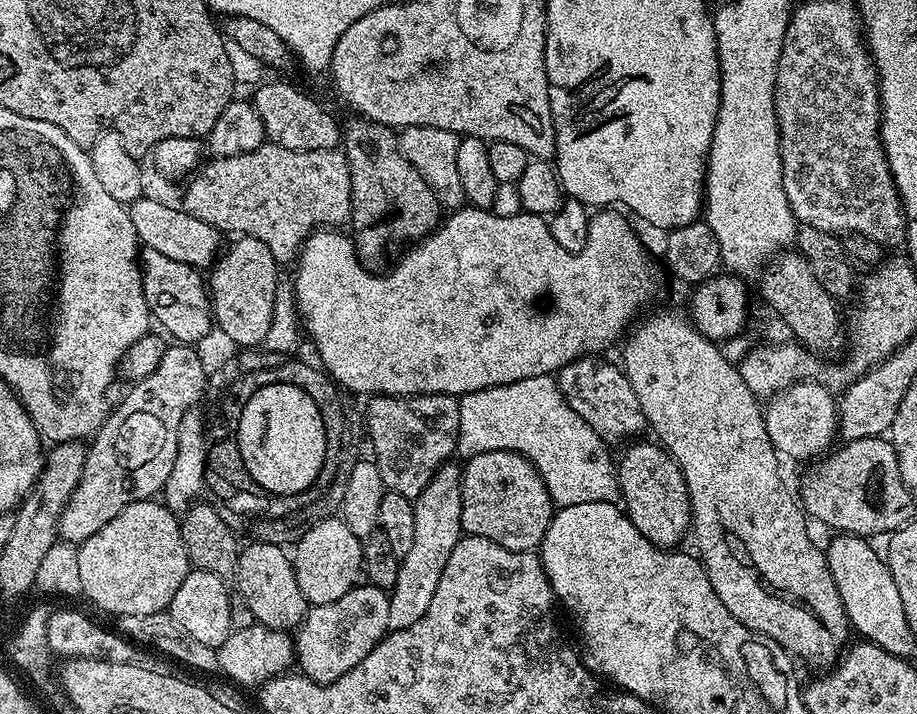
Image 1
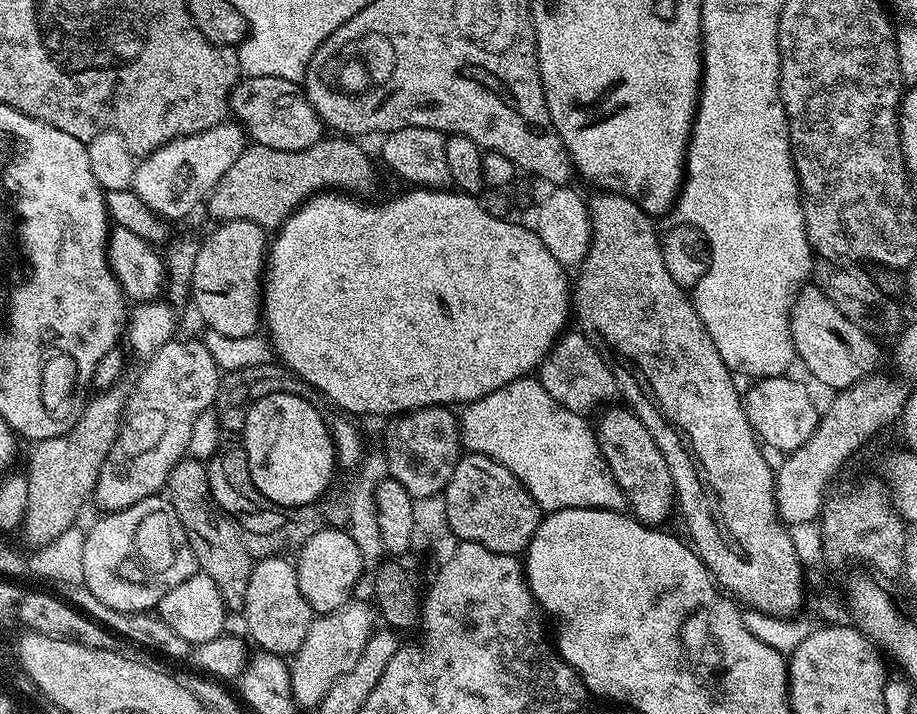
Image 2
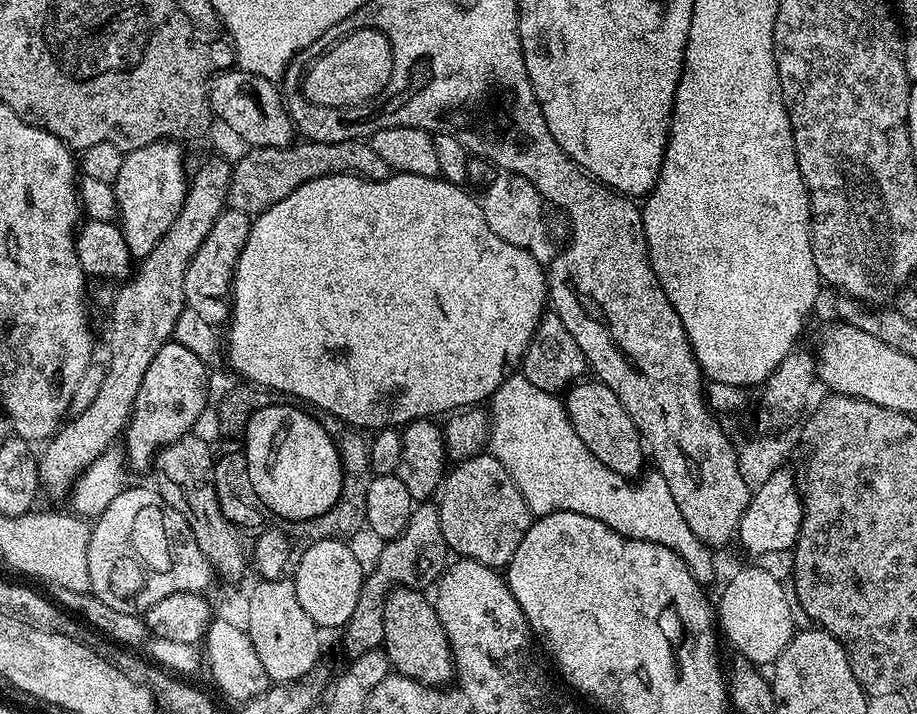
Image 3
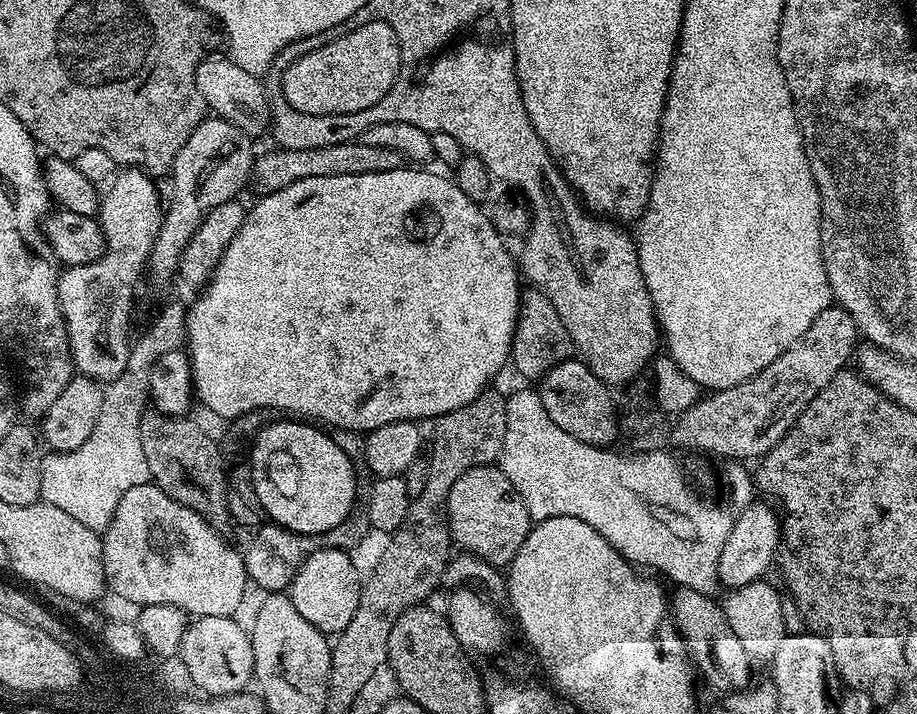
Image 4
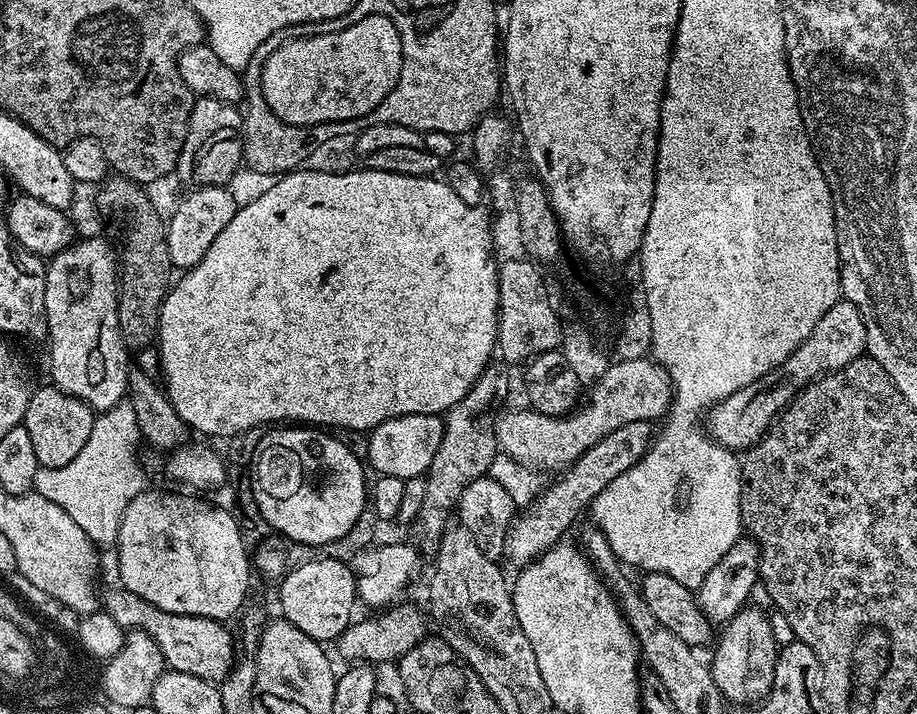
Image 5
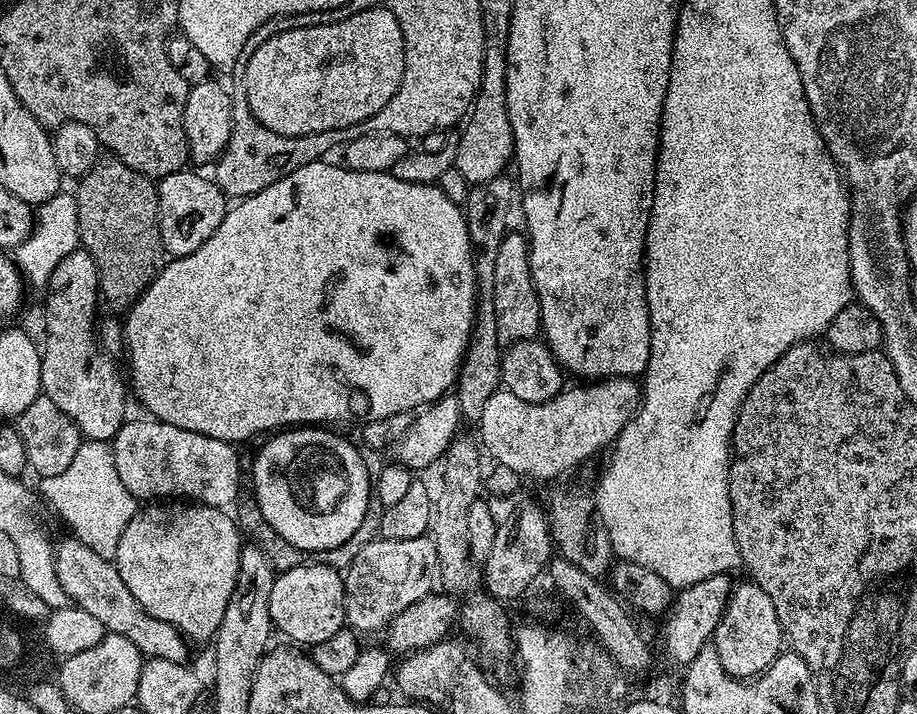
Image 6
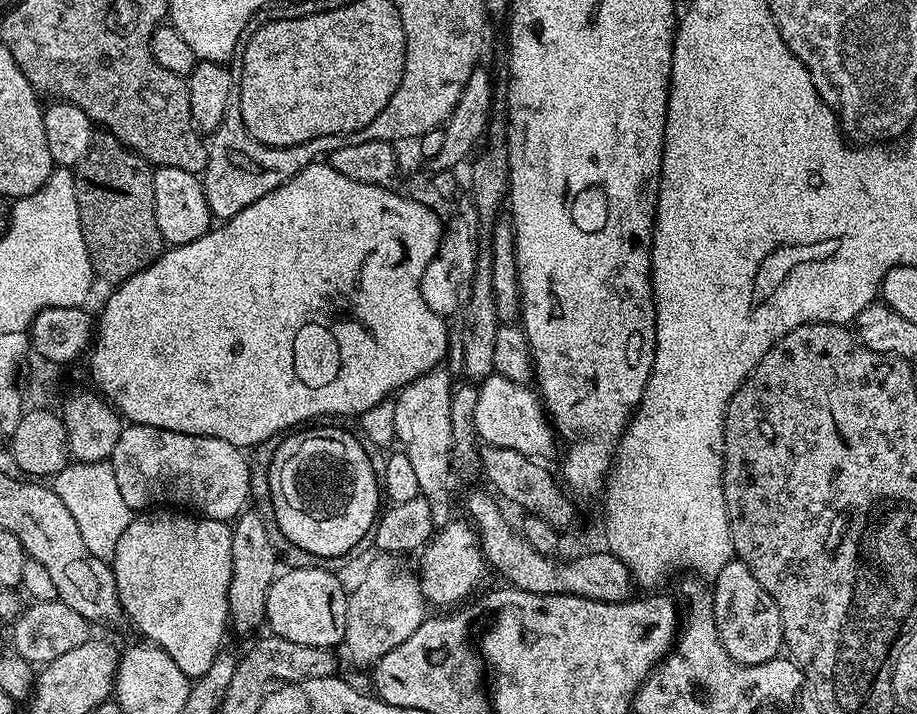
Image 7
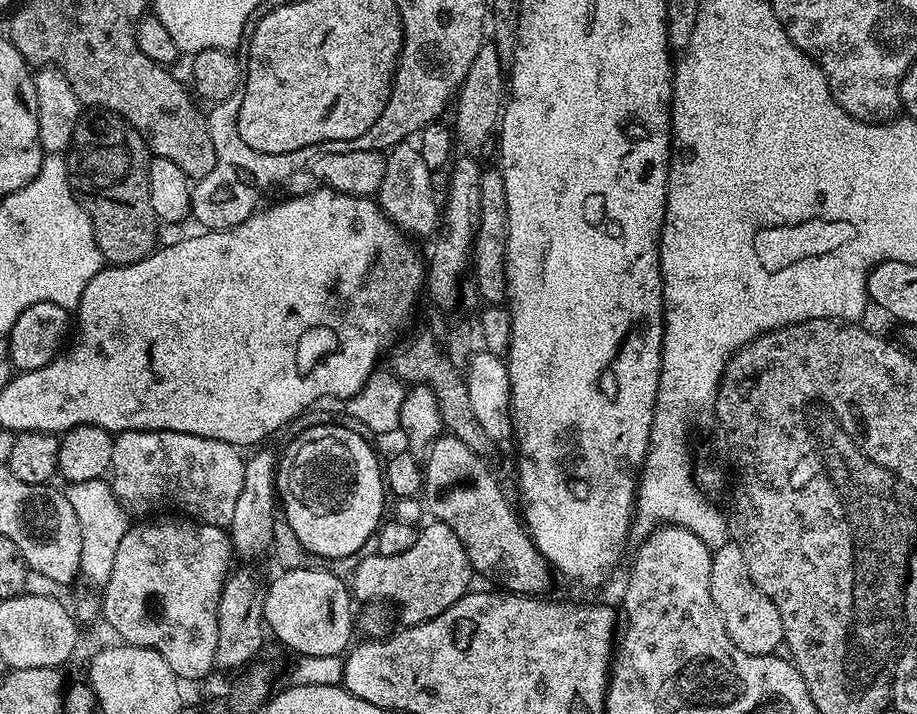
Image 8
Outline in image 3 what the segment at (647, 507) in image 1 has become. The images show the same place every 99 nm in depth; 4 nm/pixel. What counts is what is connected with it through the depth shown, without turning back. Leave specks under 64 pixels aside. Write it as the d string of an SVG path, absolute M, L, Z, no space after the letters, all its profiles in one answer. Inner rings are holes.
M584 378L567 389L563 401L574 426L574 434L578 434L578 438L586 442L586 450L590 450L590 454L594 454L594 458L598 458L602 466L610 466L614 474L636 478L644 468L646 444L640 431L636 429L632 415L625 410L622 402L618 402L618 394L614 394L610 386L595 378Z

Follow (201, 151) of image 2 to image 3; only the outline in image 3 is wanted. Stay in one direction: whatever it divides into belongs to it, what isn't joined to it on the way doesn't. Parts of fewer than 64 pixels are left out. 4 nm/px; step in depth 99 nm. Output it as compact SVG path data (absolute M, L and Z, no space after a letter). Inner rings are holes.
M159 140L150 146L142 146L138 150L127 153L122 162L122 170L118 170L118 178L114 181L116 193L116 210L118 223L126 238L126 246L132 251L133 257L143 258L158 246L158 238L170 230L170 222L178 218L178 210L188 193L189 173L184 172L184 152L179 143L170 140Z

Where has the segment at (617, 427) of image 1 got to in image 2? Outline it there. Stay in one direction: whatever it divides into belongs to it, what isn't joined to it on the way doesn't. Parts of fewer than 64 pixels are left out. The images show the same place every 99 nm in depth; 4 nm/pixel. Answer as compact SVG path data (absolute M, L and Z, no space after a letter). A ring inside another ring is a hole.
M579 330L565 331L552 345L544 361L540 363L538 379L542 390L546 390L546 394L550 394L554 402L558 402L558 406L566 406L566 410L571 412L595 413L611 405L615 401L612 399L617 399L618 396L612 365Z

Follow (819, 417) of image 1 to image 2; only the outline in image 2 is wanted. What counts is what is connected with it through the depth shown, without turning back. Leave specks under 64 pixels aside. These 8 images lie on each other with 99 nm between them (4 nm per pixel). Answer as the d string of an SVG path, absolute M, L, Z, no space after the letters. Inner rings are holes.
M790 376L757 380L751 386L748 392L745 391L742 399L744 413L757 439L764 446L770 446L783 454L802 446L817 428L820 413L807 388L802 383L790 379Z

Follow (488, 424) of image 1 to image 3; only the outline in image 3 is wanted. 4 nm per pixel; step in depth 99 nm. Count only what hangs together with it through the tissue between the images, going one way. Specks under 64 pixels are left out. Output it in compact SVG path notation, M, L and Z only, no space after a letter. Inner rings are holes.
M513 374L508 377L502 386L490 398L490 423L488 426L487 447L490 455L498 458L514 478L514 486L518 486L518 494L526 502L533 517L549 516L555 512L573 512L574 514L586 514L586 518L598 518L610 530L622 534L631 540L645 540L666 546L674 550L688 564L690 574L701 586L708 583L716 576L716 564L712 561L713 549L704 544L690 526L686 526L686 518L682 518L682 510L678 510L678 502L674 502L674 494L670 494L670 486L666 486L666 478L659 474L653 475L652 492L643 492L635 488L633 481L622 474L614 474L610 466L602 466L590 450L586 450L586 442L574 434L574 426L570 422L568 412L564 408L564 401L557 393L538 390L538 386L531 384L523 374Z

